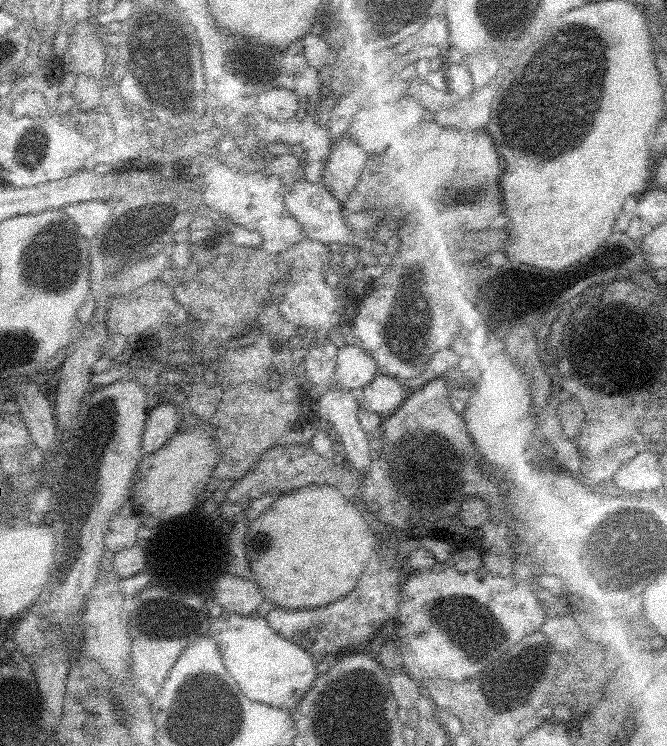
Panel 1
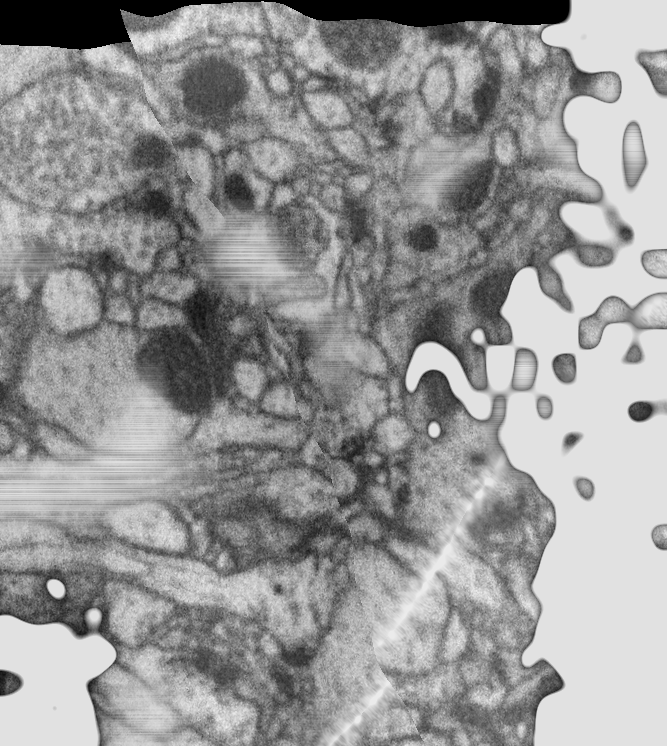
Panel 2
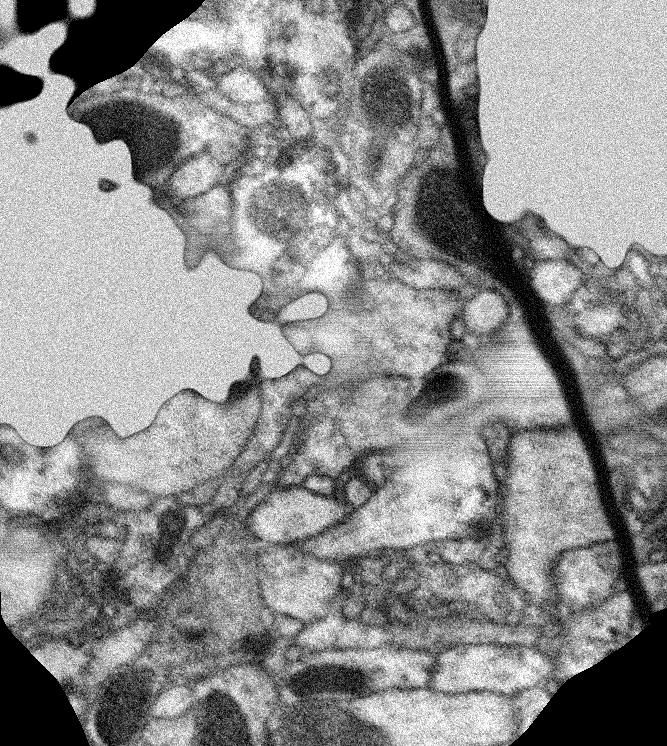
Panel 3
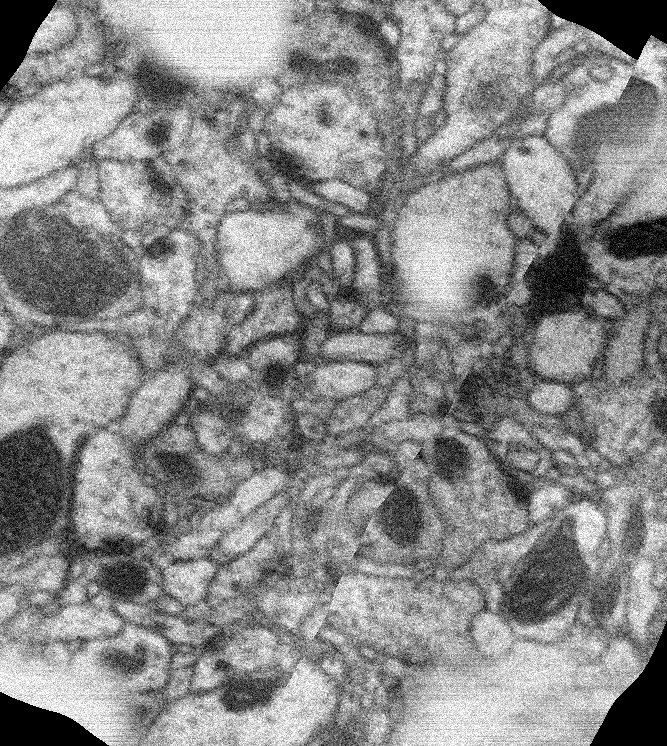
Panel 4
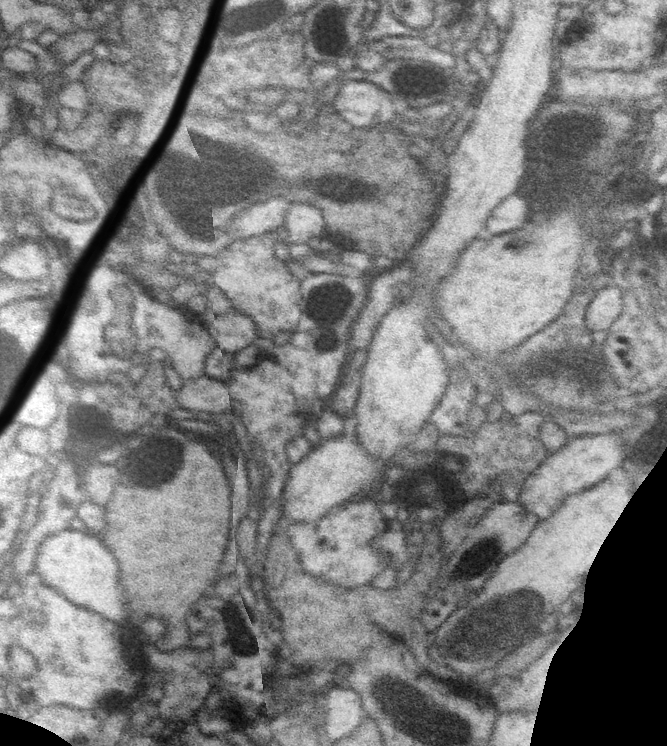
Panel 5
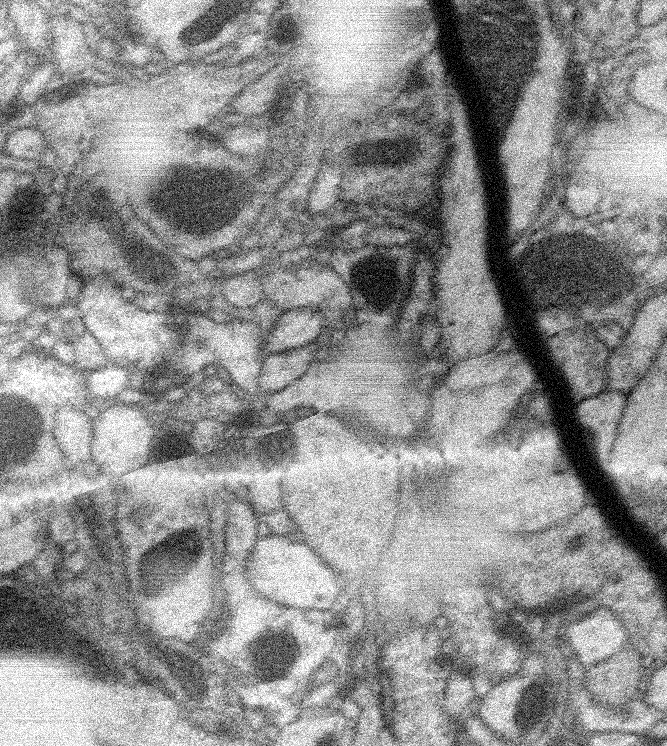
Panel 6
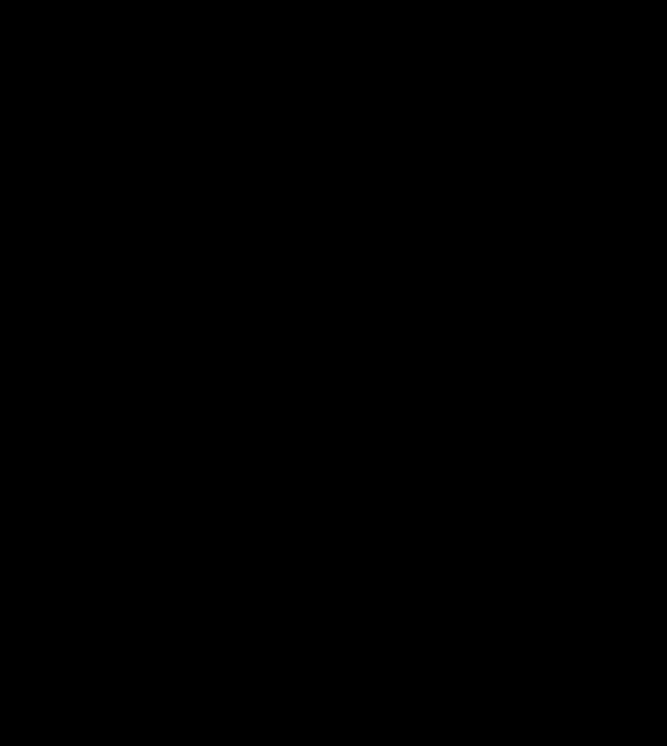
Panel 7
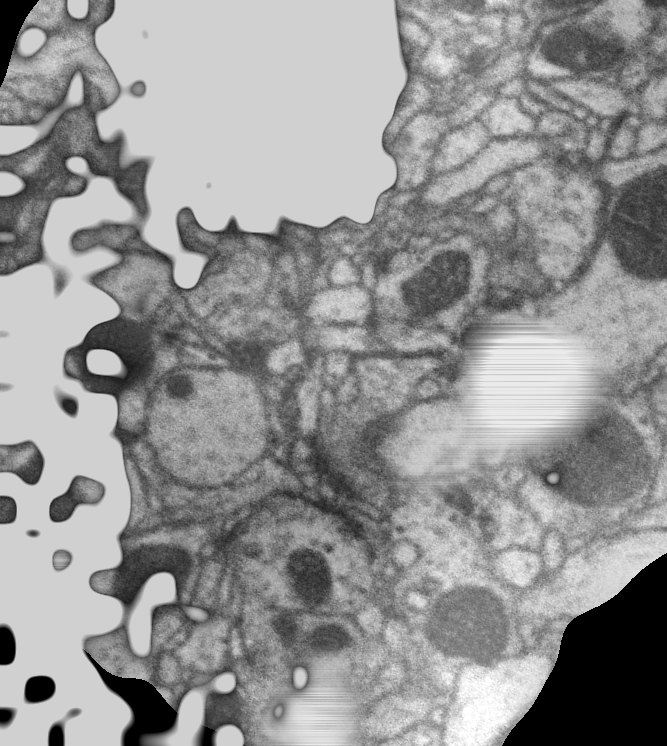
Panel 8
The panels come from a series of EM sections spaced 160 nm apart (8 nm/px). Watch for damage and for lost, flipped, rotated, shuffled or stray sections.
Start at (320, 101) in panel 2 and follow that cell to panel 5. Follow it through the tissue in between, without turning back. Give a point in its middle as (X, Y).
(29, 261)

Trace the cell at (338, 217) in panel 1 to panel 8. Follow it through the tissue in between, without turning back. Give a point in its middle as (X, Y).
(405, 165)

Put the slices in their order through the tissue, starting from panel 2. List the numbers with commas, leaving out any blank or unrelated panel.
2, 3, 5, 6, 4, 8, 1

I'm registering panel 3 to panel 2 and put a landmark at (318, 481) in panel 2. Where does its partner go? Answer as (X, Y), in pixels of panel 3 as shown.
(401, 381)

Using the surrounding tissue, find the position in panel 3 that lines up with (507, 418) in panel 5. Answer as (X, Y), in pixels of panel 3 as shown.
(497, 587)

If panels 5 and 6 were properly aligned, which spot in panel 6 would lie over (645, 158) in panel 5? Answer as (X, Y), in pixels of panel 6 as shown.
(561, 41)

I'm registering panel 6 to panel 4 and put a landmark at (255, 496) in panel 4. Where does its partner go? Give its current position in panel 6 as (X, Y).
(325, 171)

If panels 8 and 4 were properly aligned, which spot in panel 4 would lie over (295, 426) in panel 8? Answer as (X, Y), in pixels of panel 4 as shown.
(360, 256)

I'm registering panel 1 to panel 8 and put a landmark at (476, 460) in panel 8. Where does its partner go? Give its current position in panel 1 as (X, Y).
(535, 412)

